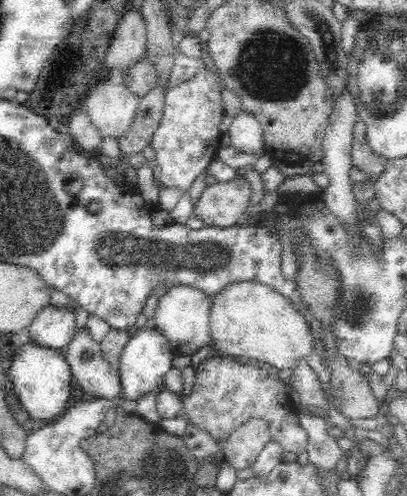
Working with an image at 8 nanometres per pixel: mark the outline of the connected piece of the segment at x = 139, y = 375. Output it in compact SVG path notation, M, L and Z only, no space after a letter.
M142 327L136 337L130 339L130 343L124 347L122 359L120 359L120 387L122 387L122 399L130 399L136 401L144 395L156 393L162 389L162 381L164 375L172 369L172 359L174 359L174 351L168 347L166 339L160 335L158 329L150 329L150 327Z

